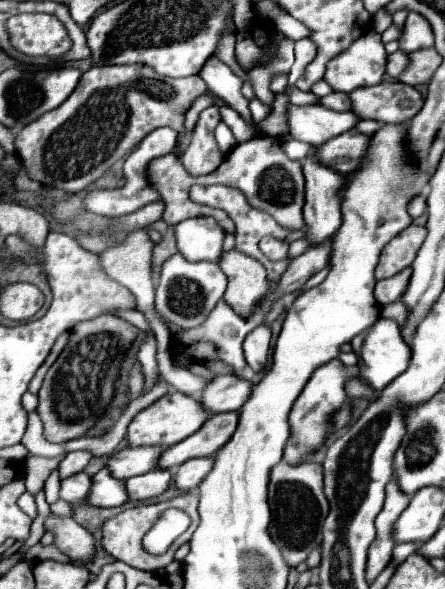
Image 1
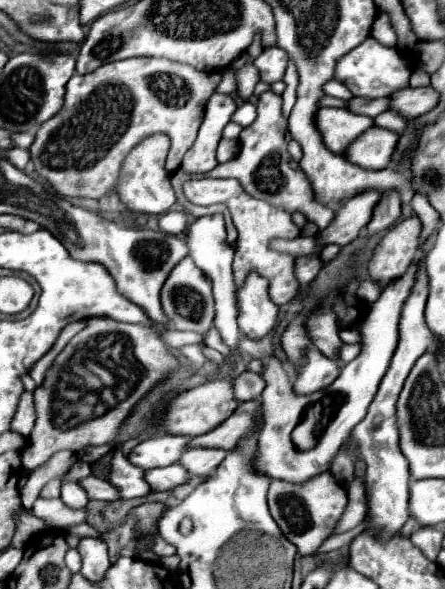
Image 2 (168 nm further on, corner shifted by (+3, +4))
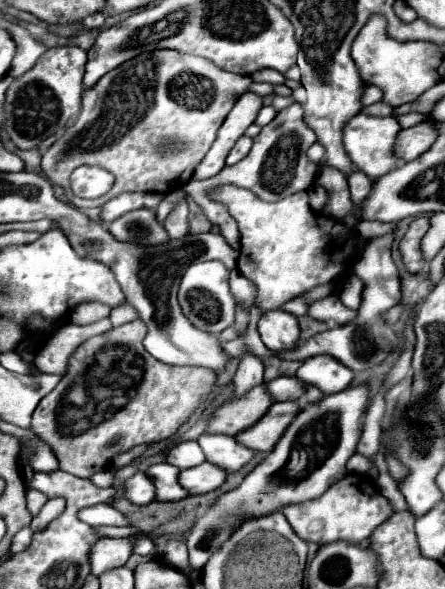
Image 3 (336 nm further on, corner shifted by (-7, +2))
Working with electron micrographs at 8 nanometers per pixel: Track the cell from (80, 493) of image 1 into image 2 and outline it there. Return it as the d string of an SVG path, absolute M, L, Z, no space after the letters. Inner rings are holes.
M92 474L80 480L80 486L84 488L90 500L118 500L118 492L116 488L112 488L112 484L108 484L108 480L96 478Z

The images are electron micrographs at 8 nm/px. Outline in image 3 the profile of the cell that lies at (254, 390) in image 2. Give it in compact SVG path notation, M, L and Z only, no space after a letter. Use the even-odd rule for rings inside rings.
M294 376L294 378L276 378L276 380L268 382L266 388L274 396L274 400L280 402L280 400L300 400L302 394L306 392L308 384Z

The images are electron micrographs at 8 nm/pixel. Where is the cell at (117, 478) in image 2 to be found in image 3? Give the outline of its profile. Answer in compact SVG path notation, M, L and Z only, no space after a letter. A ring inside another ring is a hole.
M156 464L156 466L150 466L146 474L150 474L150 480L158 490L158 500L182 500L190 496L190 492L182 488L178 482L180 468L172 464Z

